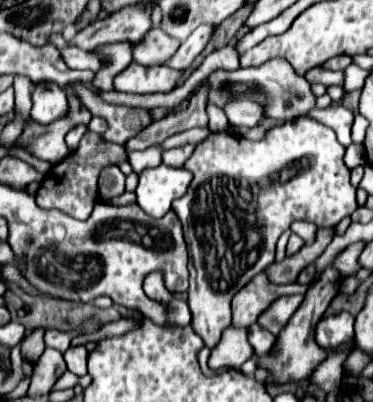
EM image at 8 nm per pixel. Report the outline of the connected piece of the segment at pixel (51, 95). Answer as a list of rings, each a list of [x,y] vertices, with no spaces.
[[[38,83],[32,91],[32,117],[48,125],[68,113],[68,101],[62,87],[56,83]]]

